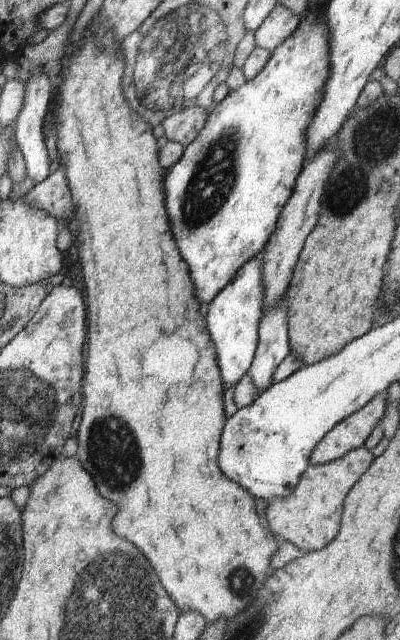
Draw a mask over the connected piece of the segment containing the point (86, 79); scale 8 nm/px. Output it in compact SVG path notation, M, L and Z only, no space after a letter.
M97 16L94 22L84 32L82 40L74 46L68 45L66 56L60 61L62 65L62 84L59 86L58 110L56 110L56 130L58 130L58 156L60 164L66 170L68 188L72 192L74 208L76 208L76 220L82 222L78 226L78 254L80 254L80 266L82 266L82 278L86 286L86 304L88 304L87 342L88 354L86 354L83 397L84 410L82 410L82 422L78 428L78 451L75 455L84 470L92 476L98 492L112 500L118 506L118 512L112 520L112 528L116 534L130 540L150 562L150 566L160 576L162 586L172 596L172 602L176 604L180 613L200 612L200 616L208 624L214 620L230 620L234 618L244 606L248 606L256 594L260 592L268 570L270 560L278 550L278 540L272 536L263 523L262 518L256 513L255 499L242 486L229 480L218 468L218 450L220 450L221 435L227 420L223 406L224 384L220 378L220 368L216 362L214 344L210 340L206 322L200 314L200 304L194 296L194 286L188 276L188 266L178 254L176 242L170 232L170 222L164 210L164 190L162 190L162 166L158 162L157 139L150 128L132 108L128 108L120 84L124 76L124 54L118 48L119 42L112 34L112 26L106 19Z

